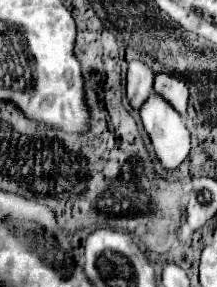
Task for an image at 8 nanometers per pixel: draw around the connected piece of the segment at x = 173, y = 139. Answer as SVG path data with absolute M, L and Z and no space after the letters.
M152 93L142 105L140 117L154 147L156 159L166 171L178 169L190 151L190 133L182 115L178 115L160 95Z

